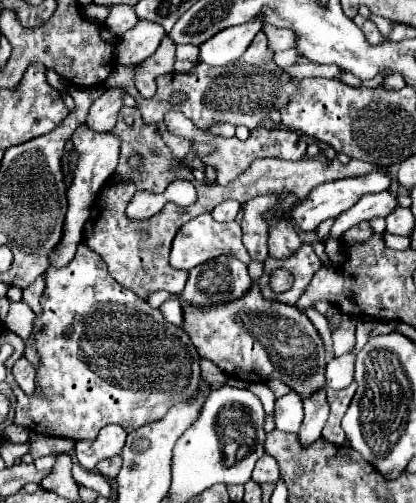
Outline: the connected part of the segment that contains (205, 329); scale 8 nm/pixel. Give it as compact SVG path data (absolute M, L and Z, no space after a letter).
M256 281L242 301L232 301L230 305L218 305L214 309L190 309L190 305L182 305L186 333L198 355L216 363L228 377L258 383L276 379L278 375L300 399L326 387L326 351L316 327L296 307L266 301Z

